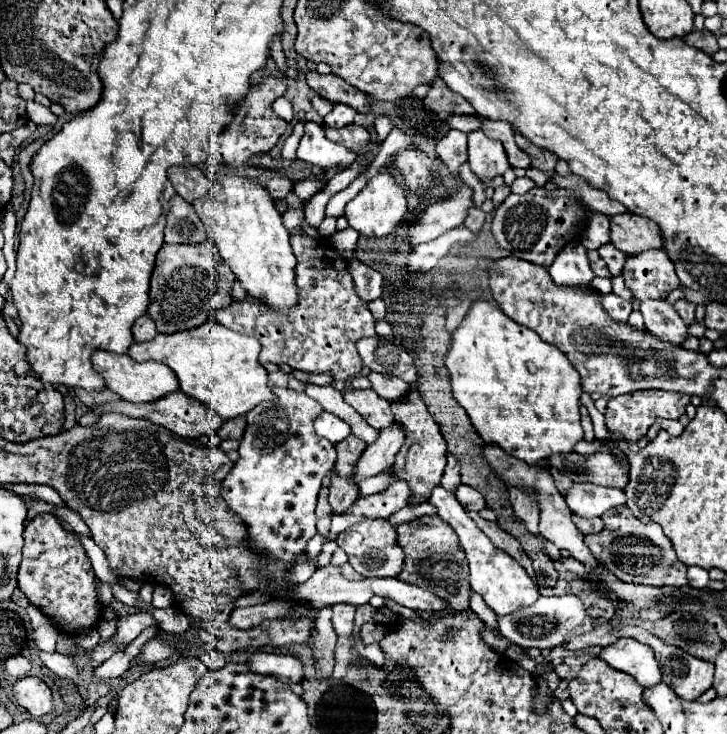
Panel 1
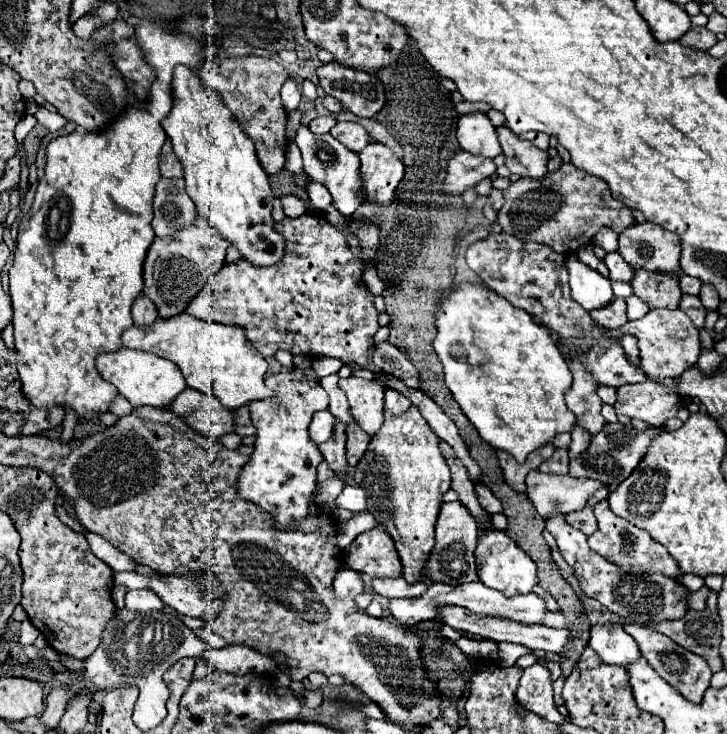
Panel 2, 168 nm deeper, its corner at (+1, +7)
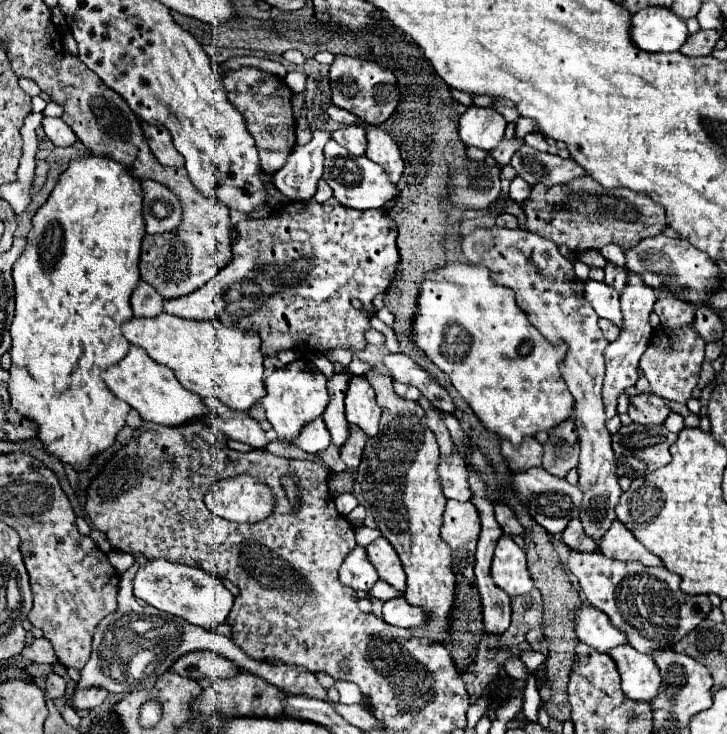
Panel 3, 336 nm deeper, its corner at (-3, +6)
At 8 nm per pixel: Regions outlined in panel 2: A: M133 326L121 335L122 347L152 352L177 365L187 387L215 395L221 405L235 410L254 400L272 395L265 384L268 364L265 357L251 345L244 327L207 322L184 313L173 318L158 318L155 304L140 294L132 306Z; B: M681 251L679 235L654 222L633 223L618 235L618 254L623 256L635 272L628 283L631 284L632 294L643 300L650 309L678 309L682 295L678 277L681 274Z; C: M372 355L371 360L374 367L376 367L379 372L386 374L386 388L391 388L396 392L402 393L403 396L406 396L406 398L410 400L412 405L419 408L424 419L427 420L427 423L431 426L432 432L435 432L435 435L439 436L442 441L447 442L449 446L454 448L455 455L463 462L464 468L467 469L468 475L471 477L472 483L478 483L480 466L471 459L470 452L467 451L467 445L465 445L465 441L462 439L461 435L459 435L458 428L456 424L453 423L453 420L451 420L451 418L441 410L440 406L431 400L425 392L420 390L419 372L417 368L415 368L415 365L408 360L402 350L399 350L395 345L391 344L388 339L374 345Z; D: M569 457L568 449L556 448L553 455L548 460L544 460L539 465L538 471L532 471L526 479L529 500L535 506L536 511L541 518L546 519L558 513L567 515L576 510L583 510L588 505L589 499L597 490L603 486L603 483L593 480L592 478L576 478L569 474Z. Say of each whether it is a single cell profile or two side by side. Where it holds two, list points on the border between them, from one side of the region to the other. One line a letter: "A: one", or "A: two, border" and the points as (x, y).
A: two, border (157, 316), (149, 325), (133, 325)
B: two, border (633, 269), (644, 267), (647, 270), (665, 271), (669, 274), (677, 275)
C: two, border (386, 375), (389, 374), (399, 378), (408, 387), (419, 389)
D: two, border (537, 471), (553, 473), (568, 474)

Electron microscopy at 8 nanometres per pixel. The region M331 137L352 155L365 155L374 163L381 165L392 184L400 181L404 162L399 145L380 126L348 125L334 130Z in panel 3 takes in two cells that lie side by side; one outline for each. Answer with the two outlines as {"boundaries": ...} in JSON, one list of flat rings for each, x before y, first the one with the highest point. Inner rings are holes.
{"boundaries":[[[363,124,342,126,334,130,331,137,352,155,365,155,366,153,366,128]],[[365,125,366,153,365,156,374,163,381,165,392,184,400,181,404,171,404,162,399,145,380,126]]]}

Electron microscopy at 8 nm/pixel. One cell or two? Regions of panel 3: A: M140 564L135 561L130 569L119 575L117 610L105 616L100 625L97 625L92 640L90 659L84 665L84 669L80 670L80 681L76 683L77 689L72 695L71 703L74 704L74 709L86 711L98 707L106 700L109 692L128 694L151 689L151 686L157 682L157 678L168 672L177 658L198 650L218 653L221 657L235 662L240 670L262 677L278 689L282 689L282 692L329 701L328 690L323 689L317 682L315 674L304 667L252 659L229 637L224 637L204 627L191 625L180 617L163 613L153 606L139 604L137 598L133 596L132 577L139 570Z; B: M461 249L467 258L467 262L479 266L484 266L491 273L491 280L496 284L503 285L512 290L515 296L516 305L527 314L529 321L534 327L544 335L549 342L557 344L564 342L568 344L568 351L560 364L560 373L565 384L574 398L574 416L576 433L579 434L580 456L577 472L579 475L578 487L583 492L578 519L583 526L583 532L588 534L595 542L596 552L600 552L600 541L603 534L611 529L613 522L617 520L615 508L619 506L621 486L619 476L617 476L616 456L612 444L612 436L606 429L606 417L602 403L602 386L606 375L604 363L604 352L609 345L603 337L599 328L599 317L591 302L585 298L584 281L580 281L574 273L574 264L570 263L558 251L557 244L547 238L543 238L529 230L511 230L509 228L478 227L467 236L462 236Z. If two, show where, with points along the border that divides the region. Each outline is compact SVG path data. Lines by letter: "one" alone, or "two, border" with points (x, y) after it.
A: two, border (77, 688), (95, 685), (103, 686), (110, 691)
B: one

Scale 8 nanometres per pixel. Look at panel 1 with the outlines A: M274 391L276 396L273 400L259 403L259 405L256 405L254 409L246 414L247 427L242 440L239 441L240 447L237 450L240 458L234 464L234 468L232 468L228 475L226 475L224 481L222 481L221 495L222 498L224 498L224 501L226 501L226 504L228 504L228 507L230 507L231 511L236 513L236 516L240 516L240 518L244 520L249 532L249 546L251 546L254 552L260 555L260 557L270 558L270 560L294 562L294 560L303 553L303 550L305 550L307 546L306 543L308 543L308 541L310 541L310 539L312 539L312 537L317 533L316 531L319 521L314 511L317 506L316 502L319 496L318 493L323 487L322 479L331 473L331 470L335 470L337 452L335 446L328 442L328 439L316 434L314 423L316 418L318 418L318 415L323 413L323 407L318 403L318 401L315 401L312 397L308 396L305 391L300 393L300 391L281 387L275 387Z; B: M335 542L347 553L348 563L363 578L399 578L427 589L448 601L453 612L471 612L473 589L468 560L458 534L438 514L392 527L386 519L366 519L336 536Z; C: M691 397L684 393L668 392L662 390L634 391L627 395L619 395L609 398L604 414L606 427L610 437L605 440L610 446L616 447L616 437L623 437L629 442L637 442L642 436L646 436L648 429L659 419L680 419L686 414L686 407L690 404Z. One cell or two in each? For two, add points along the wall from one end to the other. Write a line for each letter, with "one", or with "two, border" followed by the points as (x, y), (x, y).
A: one
B: two, border (395, 528), (396, 540), (404, 554), (399, 577)
C: one

